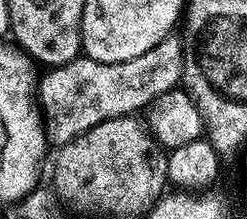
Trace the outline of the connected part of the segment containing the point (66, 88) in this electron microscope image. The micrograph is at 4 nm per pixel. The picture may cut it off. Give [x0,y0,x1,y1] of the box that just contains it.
[39,35,186,143]

